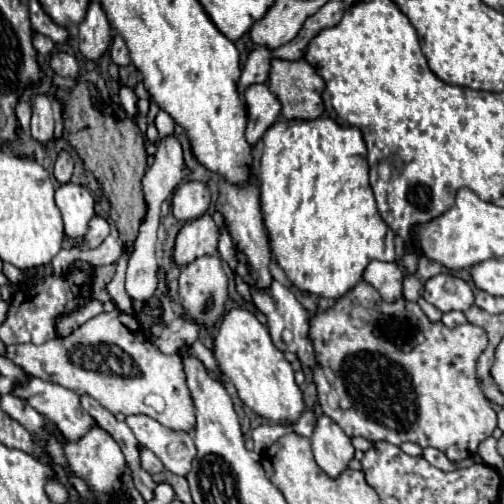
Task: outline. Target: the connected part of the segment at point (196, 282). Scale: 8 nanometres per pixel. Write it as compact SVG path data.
M202 256L202 258L196 258L194 262L190 262L188 266L184 266L180 272L178 284L180 284L178 294L184 300L182 302L184 310L188 316L192 316L192 320L208 326L222 314L224 302L228 298L228 278L222 268L222 260L218 256Z

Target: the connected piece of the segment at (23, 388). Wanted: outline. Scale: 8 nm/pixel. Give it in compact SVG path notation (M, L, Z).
M28 378L26 384L16 384L12 394L46 416L46 420L58 426L68 440L78 440L96 424L94 418L82 410L80 398L72 390L66 390L58 384L40 378Z

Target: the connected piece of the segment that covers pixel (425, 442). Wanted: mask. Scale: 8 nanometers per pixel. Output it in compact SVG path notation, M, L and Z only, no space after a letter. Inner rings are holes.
M360 282L346 296L324 312L310 318L310 340L316 350L318 366L314 382L322 412L330 416L350 438L362 436L372 442L414 442L422 448L432 446L448 456L452 462L472 458L482 440L492 436L496 428L496 412L490 400L480 390L476 378L476 362L484 352L488 338L480 326L464 324L454 330L442 322L432 324L418 304L404 298L396 304L384 304L380 294L368 284ZM328 376L334 376L330 384Z

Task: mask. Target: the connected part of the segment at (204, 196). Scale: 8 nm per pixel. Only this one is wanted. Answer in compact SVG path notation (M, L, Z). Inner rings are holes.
M182 182L172 194L172 214L176 220L194 220L208 212L212 204L210 190L204 182Z

